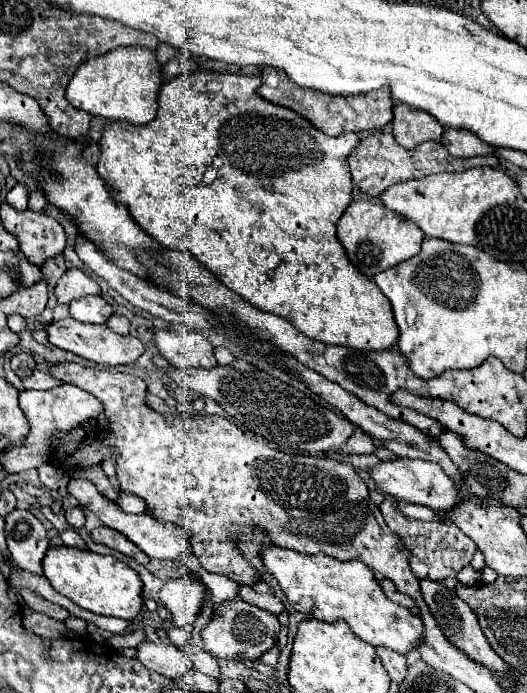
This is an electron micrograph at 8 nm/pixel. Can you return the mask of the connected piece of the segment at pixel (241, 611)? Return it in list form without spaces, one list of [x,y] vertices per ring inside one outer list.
[[[237,597],[235,601],[227,601],[215,609],[215,613],[213,613],[209,625],[203,629],[201,637],[203,637],[205,649],[213,657],[255,661],[275,645],[279,631],[281,631],[281,625],[279,625],[277,615],[263,611],[259,607],[253,607]]]

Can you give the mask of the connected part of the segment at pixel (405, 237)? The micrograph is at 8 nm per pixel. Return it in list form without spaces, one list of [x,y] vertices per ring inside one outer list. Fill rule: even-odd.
[[[365,199],[351,201],[351,205],[345,209],[337,223],[337,235],[339,241],[345,245],[351,263],[367,277],[373,277],[375,273],[413,257],[413,253],[419,251],[419,245],[423,241],[423,231],[413,225],[413,221],[397,215],[383,203]]]

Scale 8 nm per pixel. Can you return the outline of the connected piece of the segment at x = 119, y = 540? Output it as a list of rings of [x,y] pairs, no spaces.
[[[101,525],[101,527],[93,529],[93,531],[91,531],[91,539],[93,539],[95,543],[107,545],[107,547],[111,547],[111,549],[117,549],[117,551],[121,551],[121,553],[125,553],[125,555],[137,559],[141,565],[147,565],[147,563],[149,563],[149,557],[145,555],[145,551],[141,551],[133,541],[129,541],[127,537],[123,537],[121,533],[117,533],[115,529],[111,529],[111,527],[107,527],[107,525]]]

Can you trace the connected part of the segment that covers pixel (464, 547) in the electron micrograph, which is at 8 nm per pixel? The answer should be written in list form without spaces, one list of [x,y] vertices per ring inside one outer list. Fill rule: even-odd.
[[[387,497],[381,505],[381,515],[387,523],[387,527],[399,535],[399,539],[403,541],[405,549],[409,551],[409,561],[411,561],[411,571],[419,577],[419,579],[433,579],[433,581],[441,581],[445,577],[455,577],[463,567],[469,565],[473,553],[477,551],[477,545],[465,535],[461,533],[461,529],[457,529],[455,525],[449,523],[435,523],[435,521],[417,521],[417,519],[409,519],[405,517],[395,499]]]

